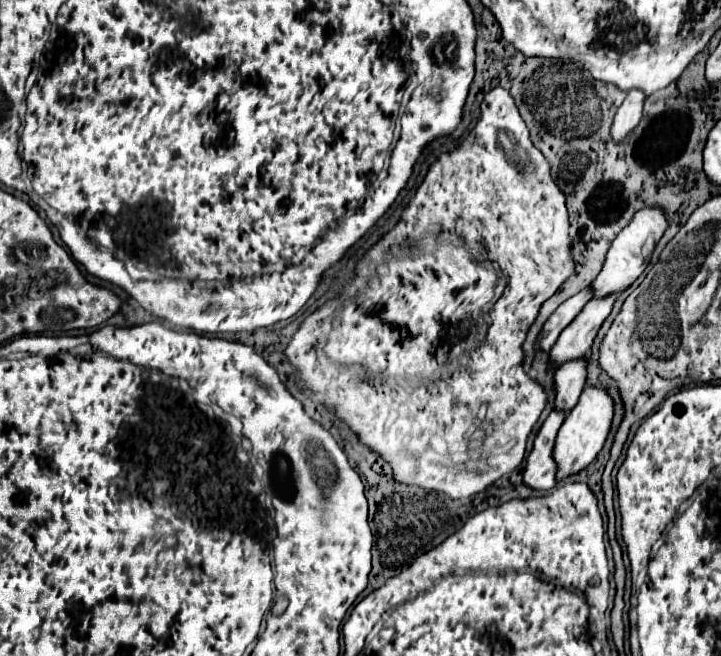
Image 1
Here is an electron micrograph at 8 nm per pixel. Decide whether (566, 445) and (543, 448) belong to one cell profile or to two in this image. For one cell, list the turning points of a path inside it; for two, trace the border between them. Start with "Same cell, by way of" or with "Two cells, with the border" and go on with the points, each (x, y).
Two cells, with the border (557, 481), (558, 462), (554, 457), (554, 447), (559, 428), (561, 428), (565, 421), (566, 413)

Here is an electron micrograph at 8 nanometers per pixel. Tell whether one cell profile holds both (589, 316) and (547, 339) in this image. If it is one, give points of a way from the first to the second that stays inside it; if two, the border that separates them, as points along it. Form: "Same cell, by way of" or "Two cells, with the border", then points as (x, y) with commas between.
Two cells, with the border (548, 355), (555, 342), (560, 338), (561, 332), (571, 324), (577, 317), (577, 314), (587, 305), (587, 302), (592, 301), (595, 297)

